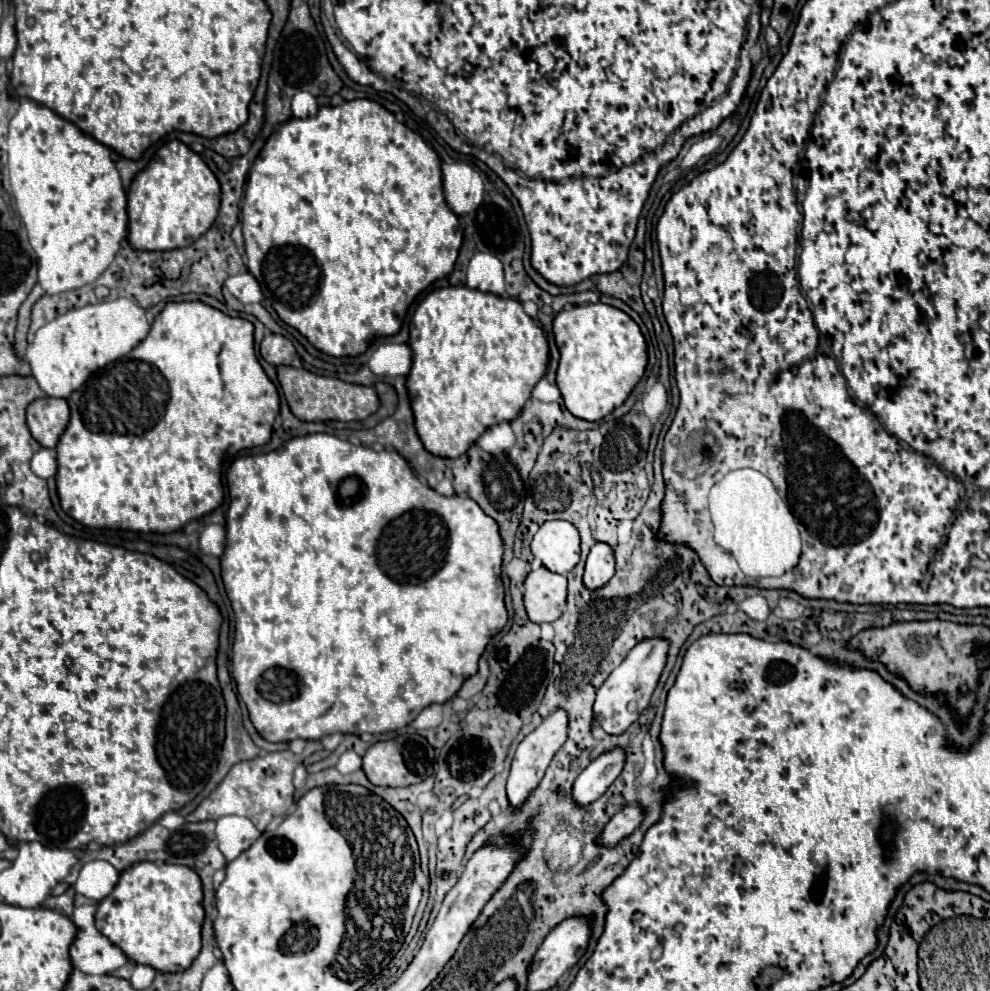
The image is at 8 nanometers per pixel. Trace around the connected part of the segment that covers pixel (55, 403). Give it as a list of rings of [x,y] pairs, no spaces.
[[[45,396],[27,406],[27,426],[33,438],[45,448],[55,448],[67,422],[69,422],[67,400]]]

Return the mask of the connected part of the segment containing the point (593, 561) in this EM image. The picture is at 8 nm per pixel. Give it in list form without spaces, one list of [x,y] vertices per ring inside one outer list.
[[[595,544],[587,556],[585,572],[583,572],[583,586],[591,592],[603,588],[615,574],[615,558],[613,550],[607,544]]]

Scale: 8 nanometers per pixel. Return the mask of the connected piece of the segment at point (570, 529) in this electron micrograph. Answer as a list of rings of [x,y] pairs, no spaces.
[[[567,520],[545,522],[533,536],[531,552],[549,572],[567,574],[581,558],[579,532]]]

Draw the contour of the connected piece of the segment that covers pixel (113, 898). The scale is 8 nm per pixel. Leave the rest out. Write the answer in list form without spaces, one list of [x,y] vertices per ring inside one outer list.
[[[135,862],[121,872],[113,892],[99,902],[95,924],[99,932],[103,932],[135,964],[147,964],[159,972],[183,972],[201,950],[201,924],[205,916],[201,902],[201,880],[195,870],[177,864]]]

